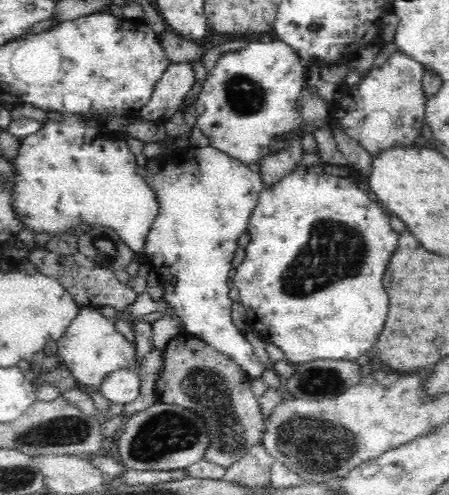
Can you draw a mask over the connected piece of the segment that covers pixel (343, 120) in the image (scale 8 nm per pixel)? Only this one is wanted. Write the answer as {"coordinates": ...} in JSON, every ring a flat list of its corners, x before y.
{"coordinates":[[395,51,381,66,373,66,356,88,341,83,342,100,329,105,328,125,336,123,350,138,360,142,376,158,386,148,414,146,423,135,427,96,422,76,425,68,402,51]]}

